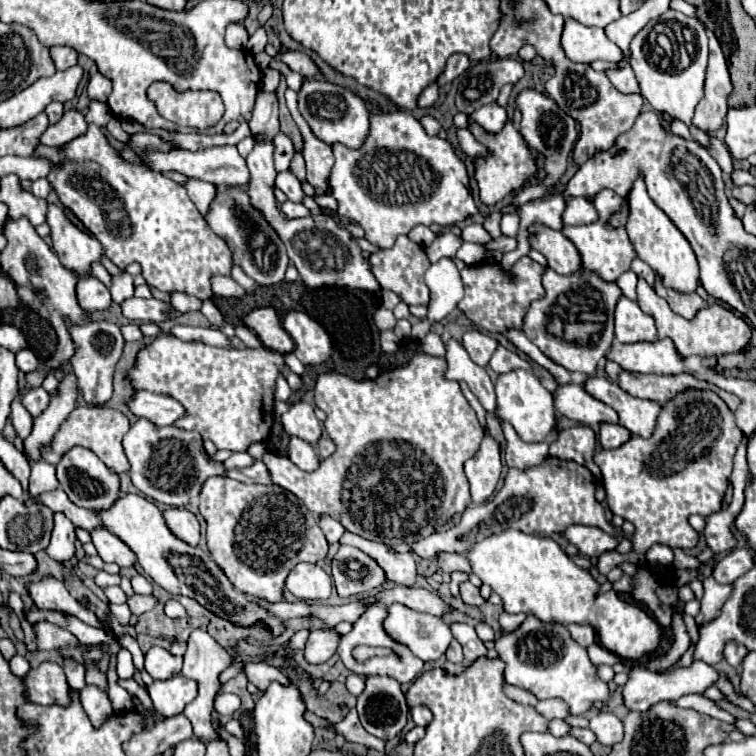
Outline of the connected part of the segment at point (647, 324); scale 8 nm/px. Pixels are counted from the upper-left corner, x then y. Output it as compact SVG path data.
M620 297L616 305L616 339L620 343L638 343L656 339L654 319L642 313L638 303L630 301L628 297Z

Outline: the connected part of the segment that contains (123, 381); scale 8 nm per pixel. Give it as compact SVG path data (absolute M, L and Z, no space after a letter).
M121 358L119 360L119 365L115 368L113 375L113 394L110 400L105 404L108 407L125 413L131 425L138 420L138 417L130 413L126 403L130 401L130 397L132 397L136 390L132 389L128 383L126 373L128 369L132 367L134 361L135 358Z

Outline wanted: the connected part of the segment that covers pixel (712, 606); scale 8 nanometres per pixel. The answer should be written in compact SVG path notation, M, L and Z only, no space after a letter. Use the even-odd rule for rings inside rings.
M712 577L704 579L702 609L700 609L700 613L694 617L698 629L700 629L702 625L714 621L714 619L720 615L722 605L724 605L724 603L730 599L730 595L732 595L732 589L734 589L732 583L728 583L728 585L718 585Z

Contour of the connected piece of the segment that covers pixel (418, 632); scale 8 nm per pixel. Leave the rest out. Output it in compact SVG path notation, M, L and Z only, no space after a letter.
M392 603L386 611L384 631L396 643L408 647L418 659L430 663L446 653L452 633L440 617L414 611L402 603Z

